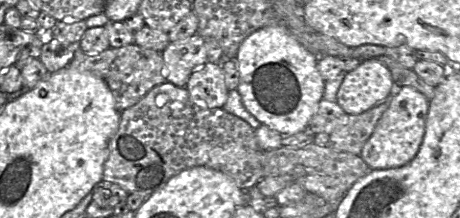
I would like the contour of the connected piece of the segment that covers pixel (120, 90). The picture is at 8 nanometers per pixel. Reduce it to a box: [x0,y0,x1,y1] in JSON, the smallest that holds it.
[68,44,167,112]

